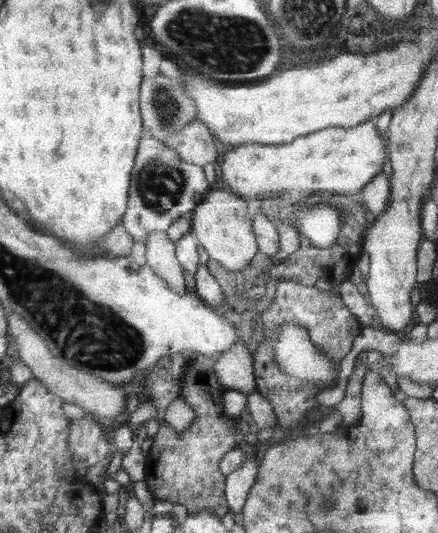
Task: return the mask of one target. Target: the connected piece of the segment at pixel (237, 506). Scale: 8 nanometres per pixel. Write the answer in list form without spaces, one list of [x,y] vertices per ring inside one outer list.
[[[246,458],[243,468],[229,475],[226,483],[226,499],[231,512],[239,514],[244,511],[245,503],[257,481],[260,463],[255,458]]]

